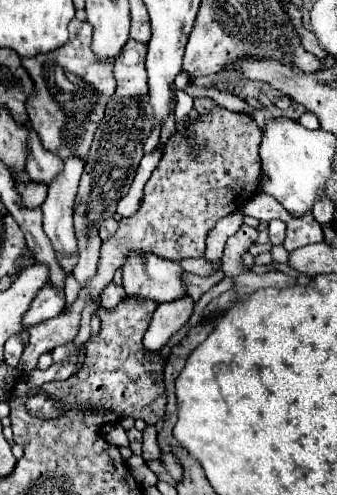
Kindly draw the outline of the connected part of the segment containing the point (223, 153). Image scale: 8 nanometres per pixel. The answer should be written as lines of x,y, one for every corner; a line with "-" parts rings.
213,107
207,115
199,115
195,121
191,121
183,131
175,131
163,149
163,157
157,165
157,169
153,171
151,179
145,185
145,195
141,201
141,209
129,217
129,219
121,219
119,221
119,229
115,231
113,237
109,237
103,245
101,245
101,257
99,257
99,267
95,277
91,277
91,293
83,293
79,291
75,303
67,309
63,309
63,313
59,313
59,317
51,319
51,321
43,321
43,325
31,325
29,335
29,345
21,357
19,363
19,371
21,373
29,373
37,367
37,359
41,353
47,353
59,345
65,345
67,341
73,341
77,337
79,331
79,321
81,321
81,311
83,311
83,297
99,297
99,293
105,289
107,283
113,281
115,271
123,265
123,261
131,255
131,253
153,253
157,257
169,259
169,261
181,261
181,259
197,259
203,257
205,253
205,237
207,233
215,227
215,223
223,217
227,217
229,213
239,211
247,201
251,201
255,197
255,189
259,187
261,181
261,161
259,161
259,143
261,143
261,129
257,127
257,123
253,121
253,117
247,117
245,113
231,113
223,107

